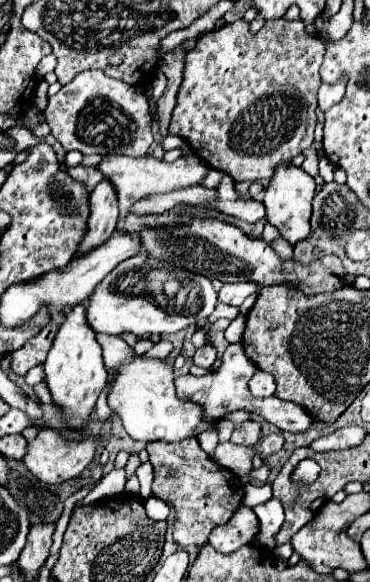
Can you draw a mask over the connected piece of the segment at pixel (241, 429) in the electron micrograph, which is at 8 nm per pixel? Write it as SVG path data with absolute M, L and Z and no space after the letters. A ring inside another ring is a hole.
M244 421L240 425L236 425L230 441L236 443L236 445L256 445L258 443L258 437L260 437L260 423L258 421Z

